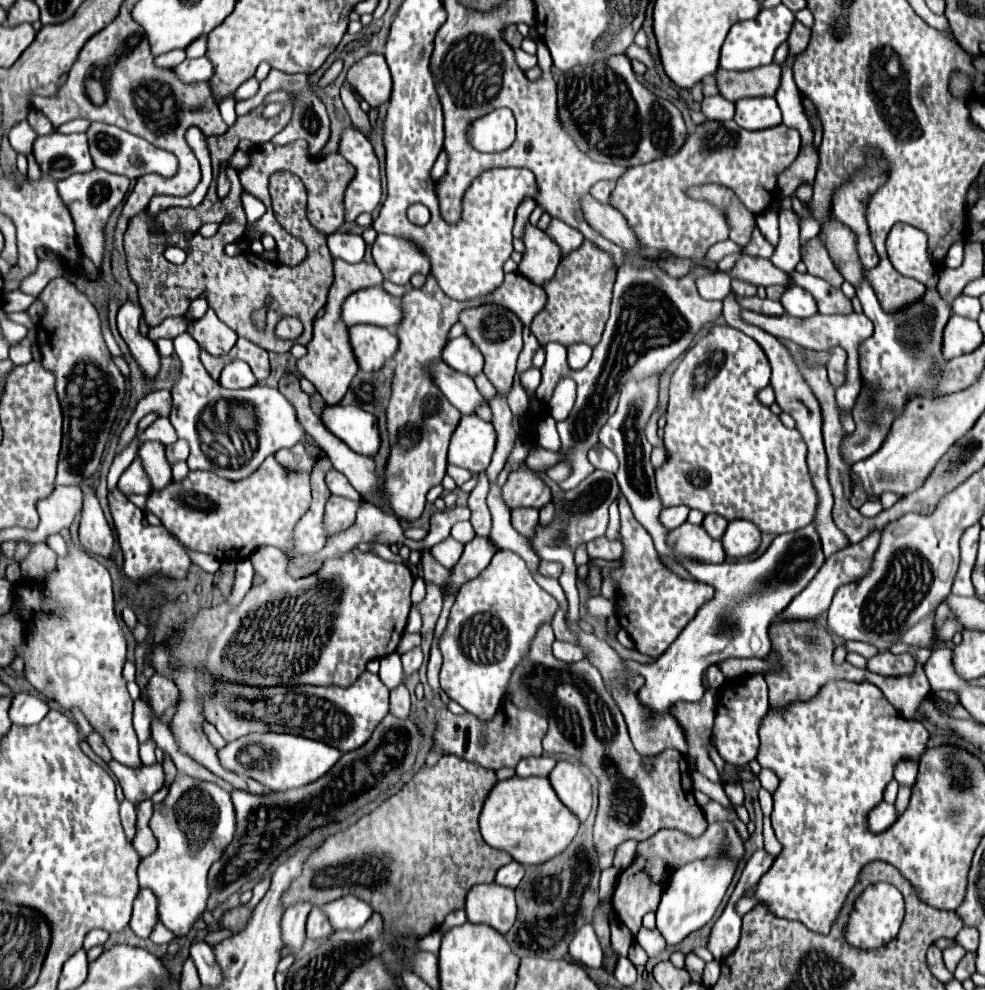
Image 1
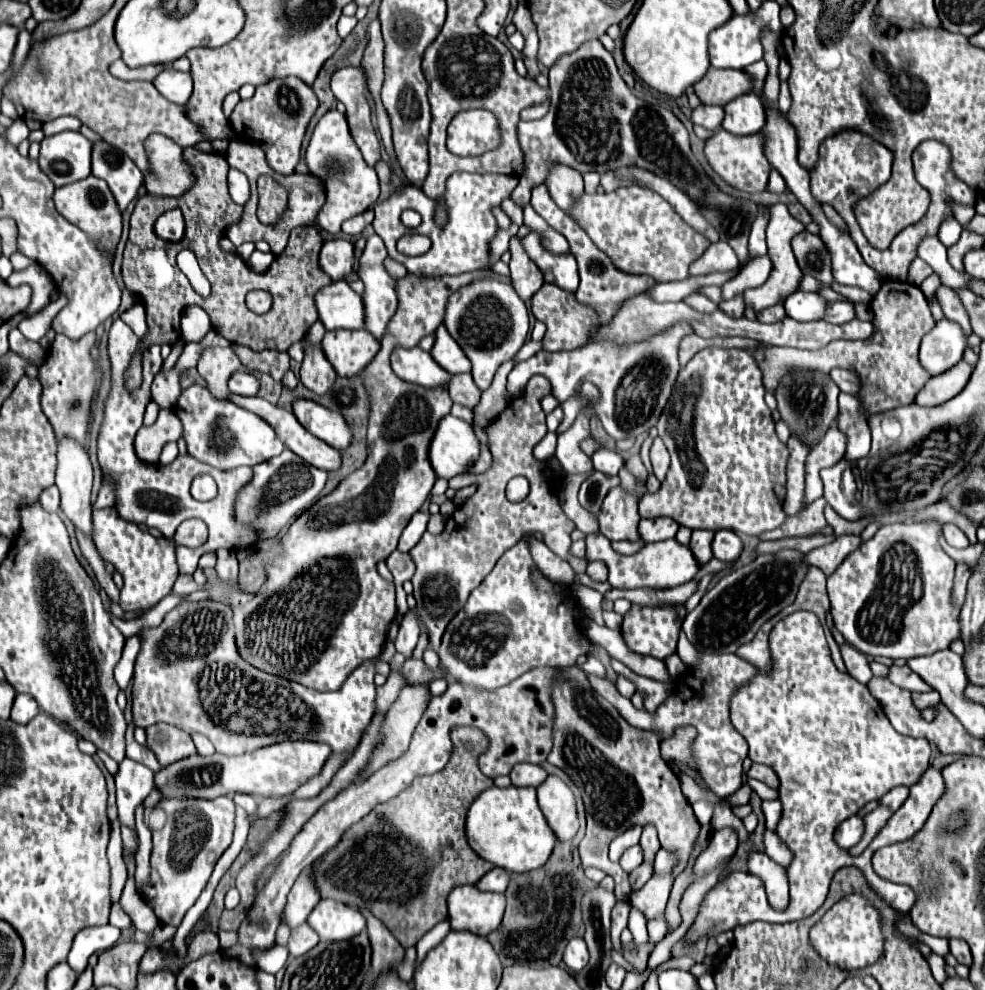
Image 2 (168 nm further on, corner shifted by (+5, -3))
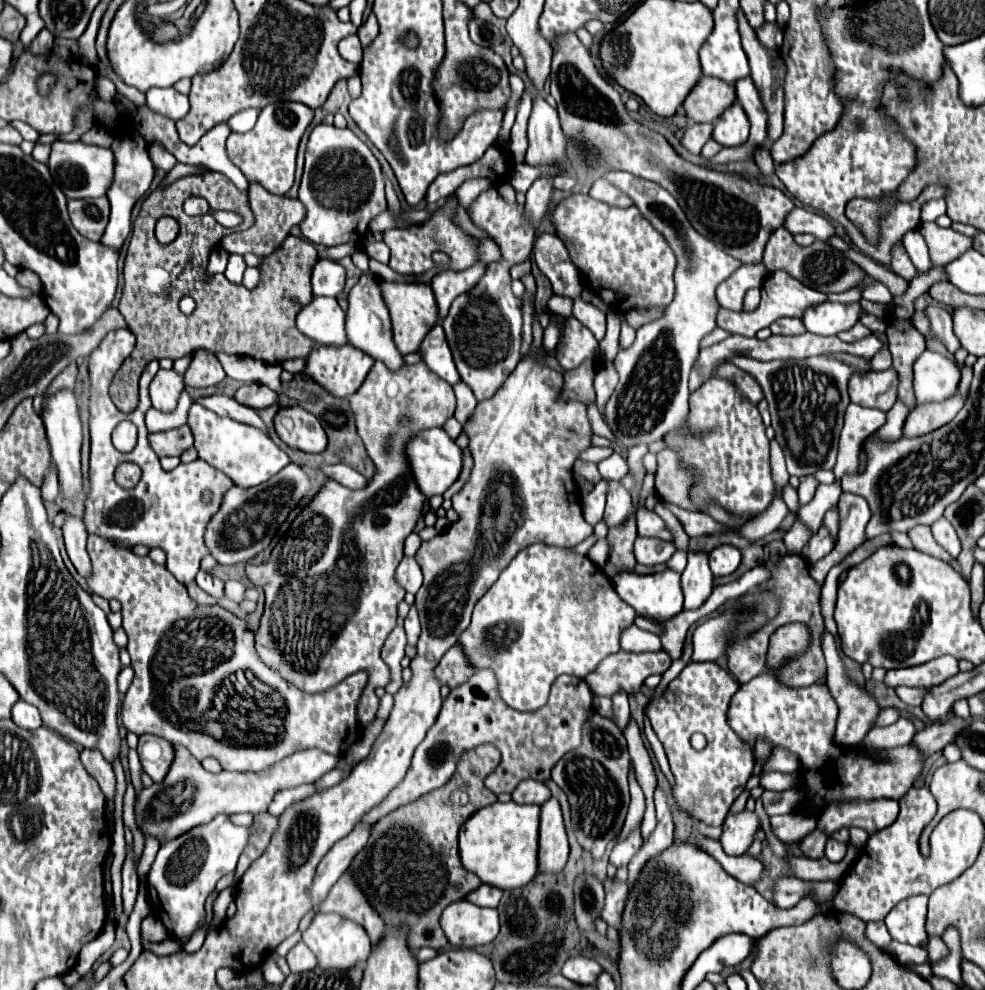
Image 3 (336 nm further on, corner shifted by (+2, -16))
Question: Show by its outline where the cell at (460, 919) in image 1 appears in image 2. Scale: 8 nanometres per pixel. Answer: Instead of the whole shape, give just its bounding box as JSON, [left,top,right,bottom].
[416,921,450,967]

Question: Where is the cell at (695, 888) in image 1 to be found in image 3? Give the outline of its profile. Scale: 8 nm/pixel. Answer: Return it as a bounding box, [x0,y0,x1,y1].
[721,810,759,856]

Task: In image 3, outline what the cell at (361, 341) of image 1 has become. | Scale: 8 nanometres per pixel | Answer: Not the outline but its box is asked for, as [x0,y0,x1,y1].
[305,346,375,396]

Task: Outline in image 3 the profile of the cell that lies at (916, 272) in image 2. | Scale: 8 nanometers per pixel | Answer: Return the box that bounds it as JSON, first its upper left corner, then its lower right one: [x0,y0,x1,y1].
[891,246,917,282]

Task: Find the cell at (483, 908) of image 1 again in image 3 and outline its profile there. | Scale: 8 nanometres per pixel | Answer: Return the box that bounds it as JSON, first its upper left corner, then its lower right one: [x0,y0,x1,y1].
[441,900,499,948]

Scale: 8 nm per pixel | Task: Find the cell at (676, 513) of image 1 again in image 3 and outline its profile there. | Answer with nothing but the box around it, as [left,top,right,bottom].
[635,538,675,564]

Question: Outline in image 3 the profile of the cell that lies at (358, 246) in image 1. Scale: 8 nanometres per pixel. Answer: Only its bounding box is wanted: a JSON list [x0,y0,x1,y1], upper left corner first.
[311,260,345,296]

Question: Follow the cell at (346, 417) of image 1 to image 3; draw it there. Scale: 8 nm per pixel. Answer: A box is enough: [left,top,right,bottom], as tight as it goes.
[275,406,327,454]

